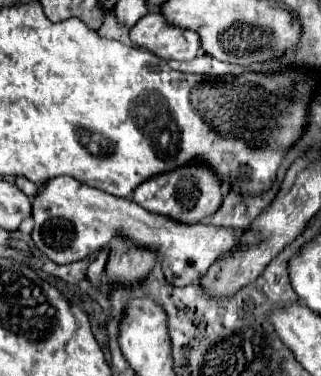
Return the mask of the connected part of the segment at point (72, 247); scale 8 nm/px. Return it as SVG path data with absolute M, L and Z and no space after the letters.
M54 177L32 201L36 247L56 263L72 263L92 255L98 255L110 245L114 237L134 241L134 245L146 245L146 249L158 249L162 257L162 273L166 281L176 287L186 287L198 281L214 261L228 257L242 241L242 233L232 227L216 227L210 223L184 225L168 217L148 213L130 199L114 197L106 191L94 189L74 177Z

